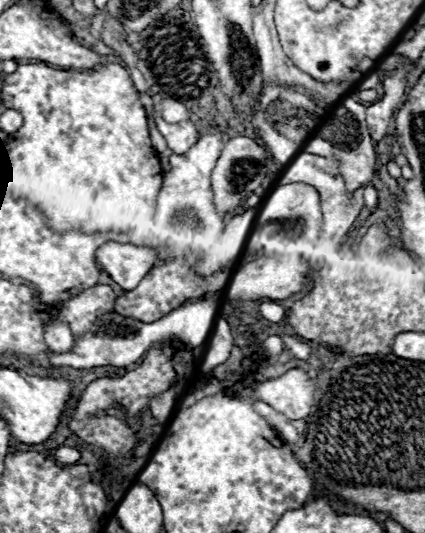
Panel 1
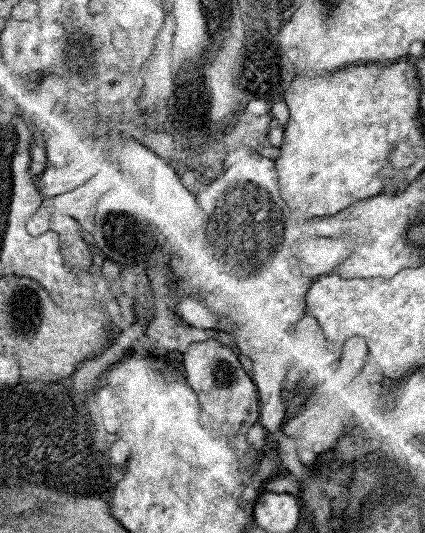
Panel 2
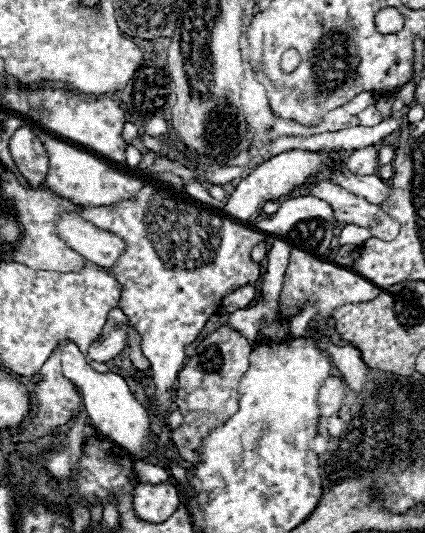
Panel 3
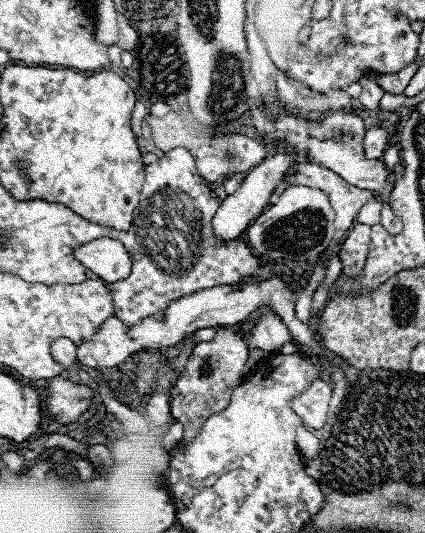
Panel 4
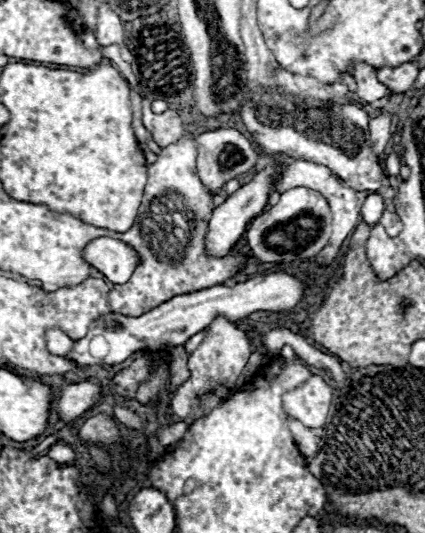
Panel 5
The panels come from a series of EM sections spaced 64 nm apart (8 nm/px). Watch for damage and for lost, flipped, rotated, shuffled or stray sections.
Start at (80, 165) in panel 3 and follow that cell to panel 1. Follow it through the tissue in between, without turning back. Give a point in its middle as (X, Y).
(83, 157)

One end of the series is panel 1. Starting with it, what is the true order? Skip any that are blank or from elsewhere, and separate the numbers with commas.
1, 5, 4, 2, 3

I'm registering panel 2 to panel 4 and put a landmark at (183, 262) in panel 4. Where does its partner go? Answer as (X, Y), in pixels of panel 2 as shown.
(235, 258)

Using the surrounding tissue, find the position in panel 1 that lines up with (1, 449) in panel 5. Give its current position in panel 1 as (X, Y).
(4, 453)

